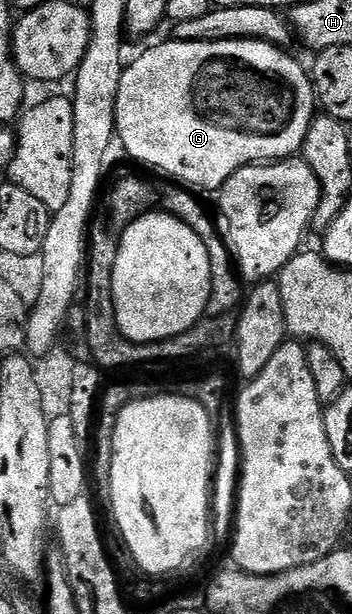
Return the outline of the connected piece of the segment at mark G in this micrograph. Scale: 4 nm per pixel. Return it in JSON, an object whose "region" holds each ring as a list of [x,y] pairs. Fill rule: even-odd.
{"region":[[[225,39],[224,41],[212,41],[211,43],[179,43],[169,41],[159,47],[150,47],[134,64],[127,66],[122,73],[120,81],[120,93],[116,97],[116,139],[122,147],[134,159],[171,175],[171,180],[191,188],[203,187],[211,193],[217,192],[236,173],[245,167],[252,167],[255,163],[269,163],[280,159],[289,159],[301,152],[304,141],[308,137],[310,123],[316,114],[316,96],[311,76],[293,59],[289,50],[273,47],[259,39]]]}

